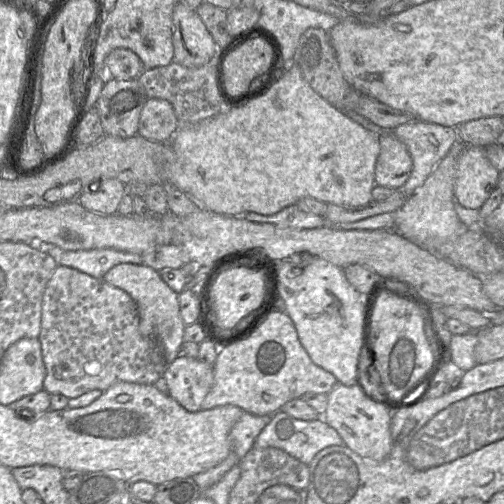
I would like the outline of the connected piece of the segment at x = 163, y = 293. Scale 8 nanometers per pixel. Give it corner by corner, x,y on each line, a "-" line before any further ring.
118,264
105,274
103,280
130,295
137,305
140,333
161,346
166,365
172,363
182,353
183,335
186,328
180,315
179,294
164,282
158,271
143,264

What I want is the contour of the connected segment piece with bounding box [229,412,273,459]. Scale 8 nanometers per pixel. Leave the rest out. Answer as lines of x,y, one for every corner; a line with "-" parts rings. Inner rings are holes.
244,412
230,430
231,451
239,459
253,447
257,436
271,421
273,415
254,415

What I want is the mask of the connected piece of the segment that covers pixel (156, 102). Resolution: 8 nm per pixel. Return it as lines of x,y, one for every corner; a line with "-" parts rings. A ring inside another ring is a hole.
148,98
141,111
138,134
148,140
168,142
180,122
172,104
166,99

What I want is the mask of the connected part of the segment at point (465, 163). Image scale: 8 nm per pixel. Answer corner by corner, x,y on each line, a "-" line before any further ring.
466,145
459,159
454,195
465,208
479,209
497,187
499,171
491,164
484,147

